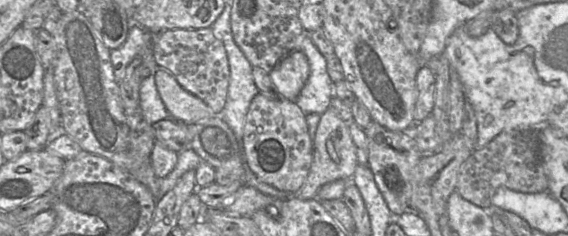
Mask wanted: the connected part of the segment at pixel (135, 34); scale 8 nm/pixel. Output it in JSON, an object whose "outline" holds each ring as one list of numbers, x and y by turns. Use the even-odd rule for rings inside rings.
{"outline":[[130,22,128,36,124,44,110,51,114,75,118,83,123,80,127,66,136,57,141,57,143,63,150,68,151,76,155,74,159,68,153,56,155,36,140,25]]}

